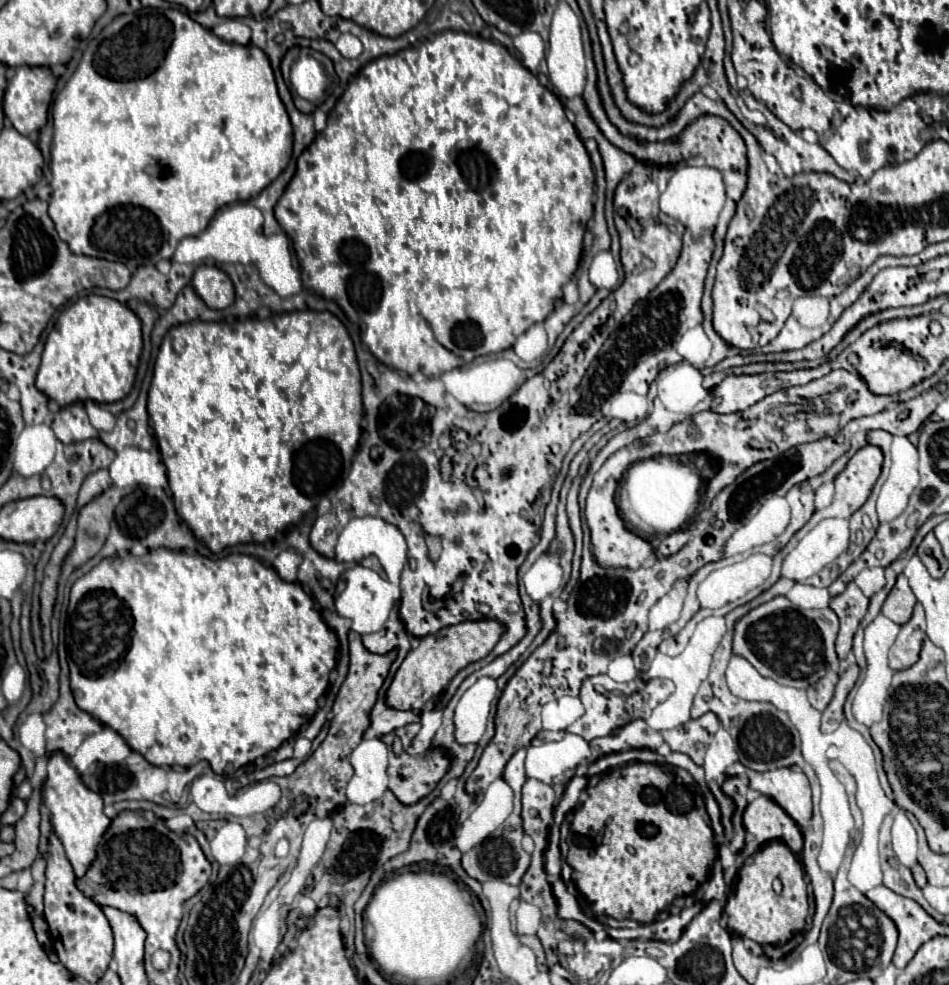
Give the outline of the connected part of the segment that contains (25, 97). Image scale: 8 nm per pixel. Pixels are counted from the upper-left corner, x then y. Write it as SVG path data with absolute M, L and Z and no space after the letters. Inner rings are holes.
M16 67L14 75L8 81L6 93L4 93L4 113L12 121L14 129L22 135L30 135L38 129L42 129L48 121L48 107L52 101L52 93L56 89L56 77L50 71L50 67Z

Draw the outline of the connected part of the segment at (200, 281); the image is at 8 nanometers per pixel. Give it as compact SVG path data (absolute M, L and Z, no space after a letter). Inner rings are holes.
M200 265L192 277L192 287L210 309L226 309L234 301L234 285L216 265Z

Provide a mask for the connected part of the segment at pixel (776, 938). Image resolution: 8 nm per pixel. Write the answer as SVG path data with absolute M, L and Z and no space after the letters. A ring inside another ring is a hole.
M778 839L768 841L766 845L762 845L758 849L758 853L752 857L752 863L746 863L740 867L738 871L738 881L734 891L728 897L726 903L726 915L728 915L728 929L738 931L740 937L748 937L754 939L756 943L780 943L780 941L790 941L792 933L796 929L802 929L806 925L806 917L808 917L808 895L806 895L806 883L804 883L804 871L802 865L796 861L794 853L788 849L788 845L784 845ZM780 879L782 883L782 891L776 893L772 889L772 881Z

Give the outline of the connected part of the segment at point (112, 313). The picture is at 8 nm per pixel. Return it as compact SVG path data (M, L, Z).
M84 295L76 303L66 307L56 319L54 329L50 331L44 345L36 385L40 385L40 389L44 389L44 393L48 393L48 397L58 401L62 407L70 405L72 401L88 399L96 403L114 403L126 397L128 391L132 389L140 353L142 353L142 323L138 315L128 305L116 299L102 295Z

